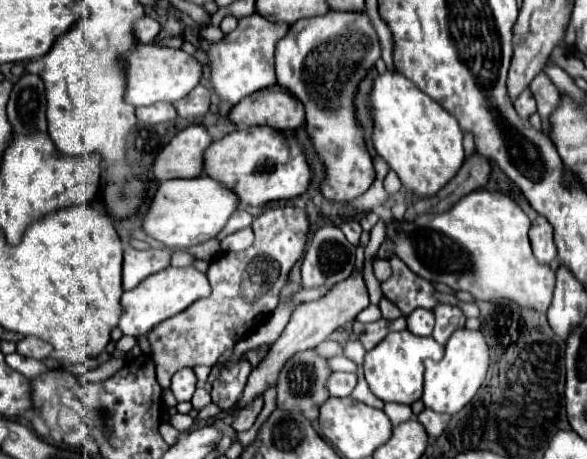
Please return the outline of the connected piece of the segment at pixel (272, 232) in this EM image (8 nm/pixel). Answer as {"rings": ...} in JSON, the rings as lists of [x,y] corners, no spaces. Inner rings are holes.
{"rings":[[[302,208],[268,210],[254,220],[252,230],[256,240],[250,248],[242,252],[224,252],[210,264],[206,272],[212,284],[210,298],[194,302],[194,306],[186,308],[182,314],[150,330],[148,342],[162,388],[170,386],[174,372],[180,368],[192,368],[196,364],[214,366],[226,348],[234,346],[278,306],[280,290],[288,282],[292,266],[304,254],[310,232],[308,214]]]}

